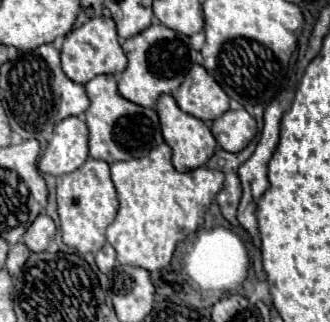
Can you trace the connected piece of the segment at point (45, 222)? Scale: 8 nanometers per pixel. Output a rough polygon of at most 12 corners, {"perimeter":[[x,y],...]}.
{"perimeter":[[45,212],[27,228],[23,242],[33,252],[47,250],[55,222]]}

